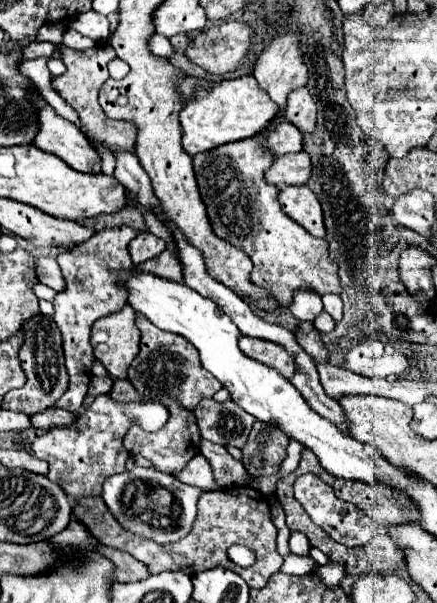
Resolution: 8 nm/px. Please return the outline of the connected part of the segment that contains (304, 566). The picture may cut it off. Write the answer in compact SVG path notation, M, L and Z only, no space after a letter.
M287 555L285 561L283 561L283 567L285 567L285 573L287 573L287 575L305 575L305 573L315 571L317 563L315 563L311 557Z

